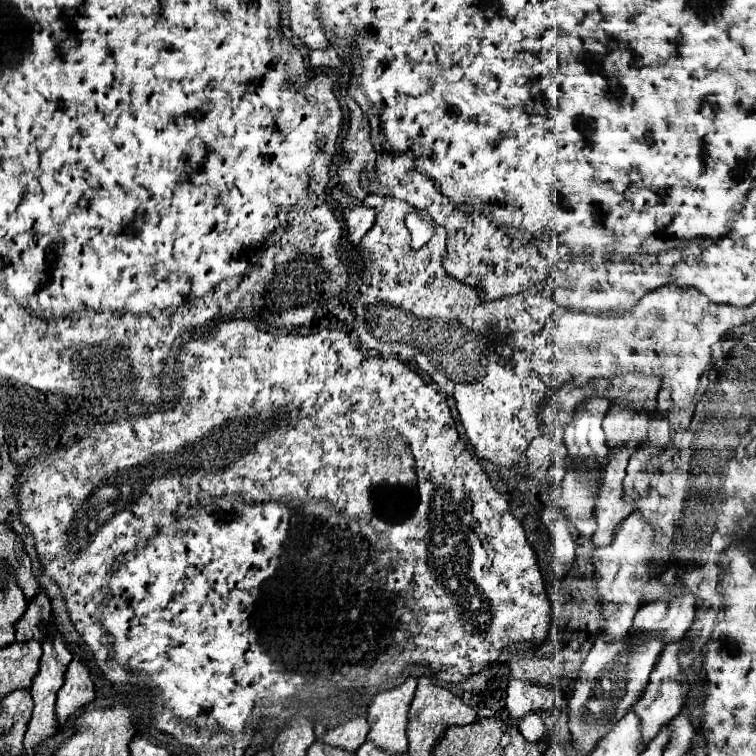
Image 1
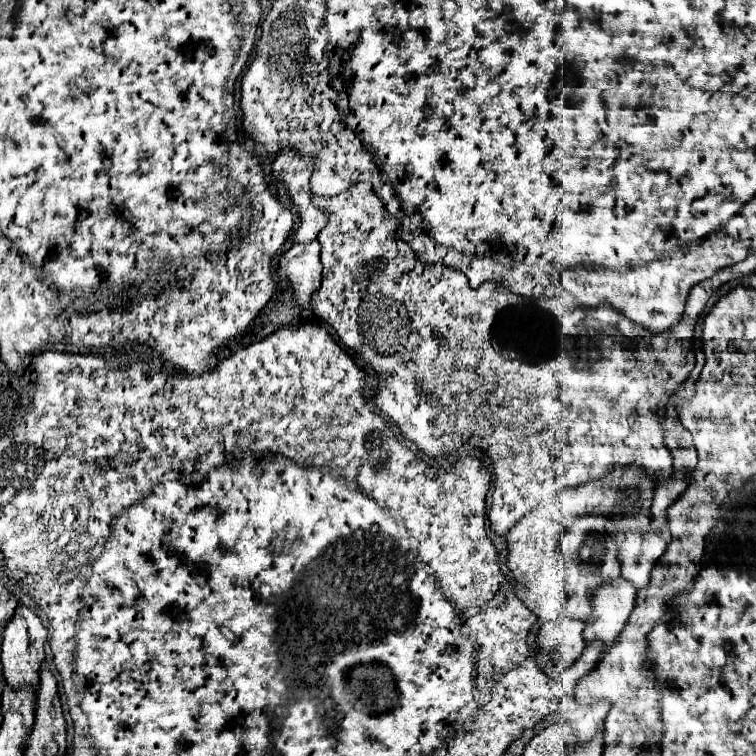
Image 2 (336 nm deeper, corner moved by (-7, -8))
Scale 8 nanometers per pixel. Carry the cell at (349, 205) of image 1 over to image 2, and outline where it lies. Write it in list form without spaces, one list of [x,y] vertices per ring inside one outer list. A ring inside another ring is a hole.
[[[319,241],[307,245],[293,245],[279,257],[277,273],[291,283],[293,295],[301,307],[309,307],[311,295],[321,285],[321,261],[319,261]]]

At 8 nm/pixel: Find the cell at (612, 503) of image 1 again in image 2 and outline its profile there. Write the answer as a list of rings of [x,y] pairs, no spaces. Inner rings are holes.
[[[619,579],[613,587],[599,589],[593,597],[595,621],[589,621],[583,637],[587,643],[599,643],[603,649],[611,647],[625,627],[633,607],[637,591],[625,579]]]

